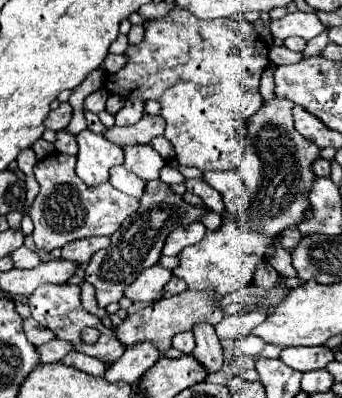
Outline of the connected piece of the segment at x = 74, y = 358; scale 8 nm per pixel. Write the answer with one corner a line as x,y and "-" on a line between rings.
71,350
61,362
67,364
67,366
77,368
77,370
81,370
81,372
87,372
87,374
91,374
91,376
103,376
103,372
105,372
105,364
103,364
99,358
93,358
93,356
75,352
75,350

